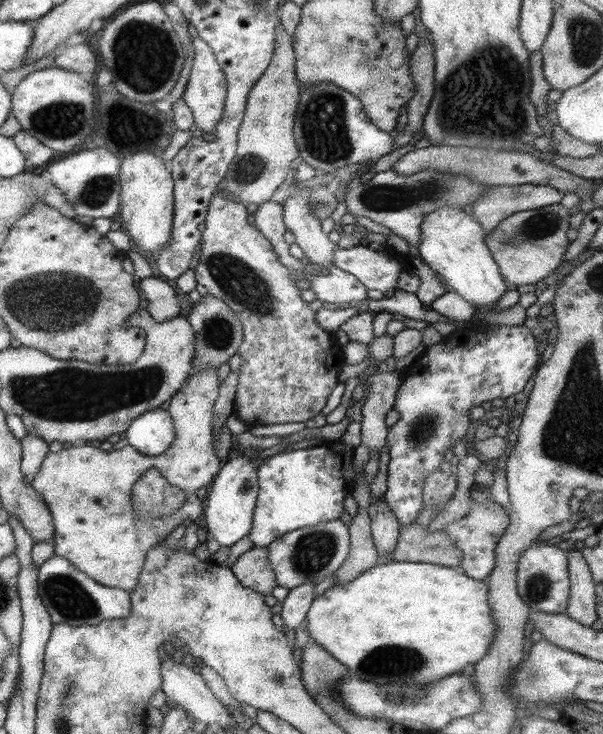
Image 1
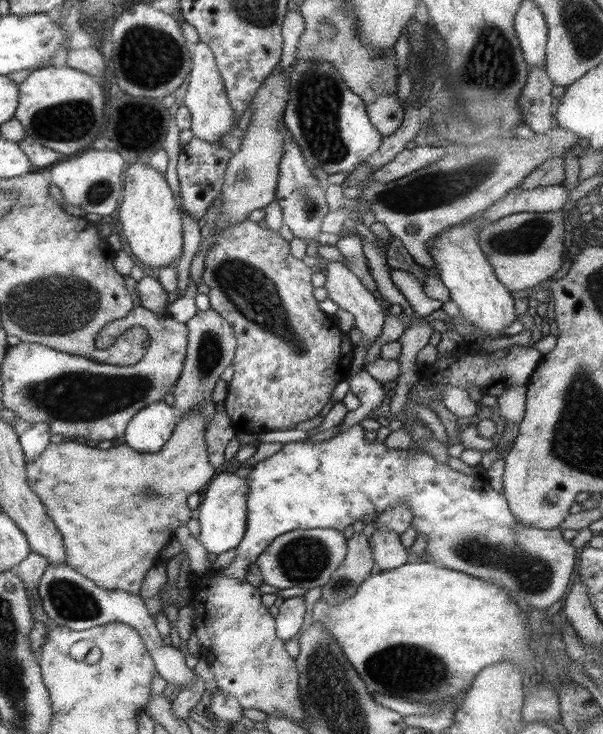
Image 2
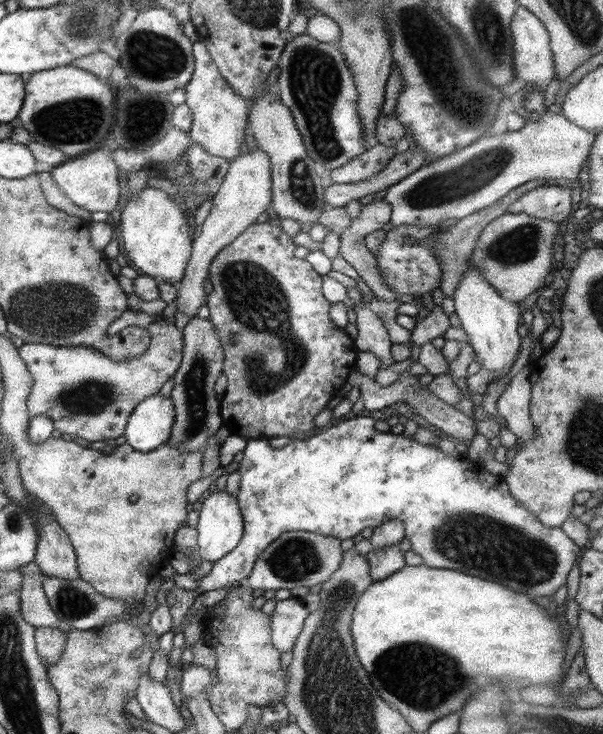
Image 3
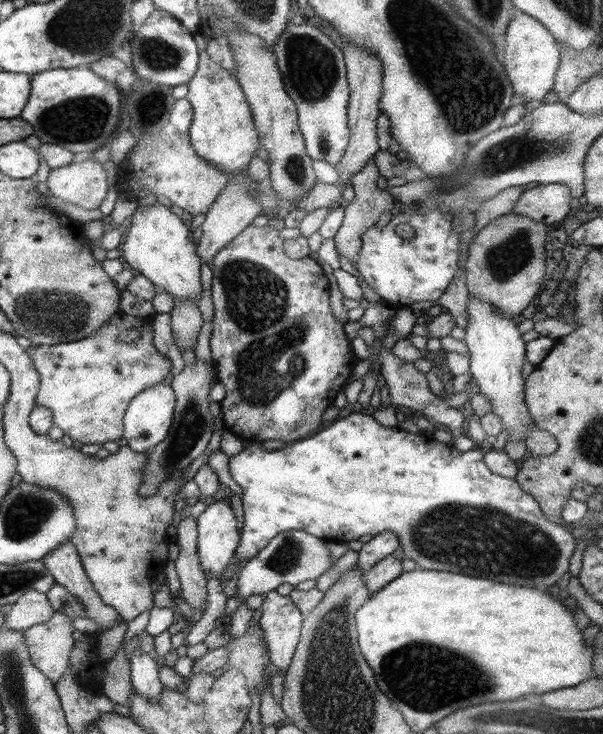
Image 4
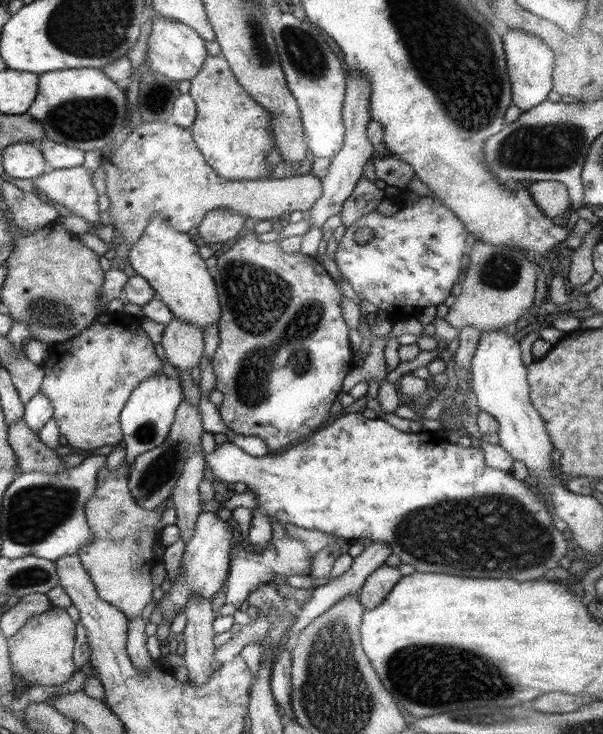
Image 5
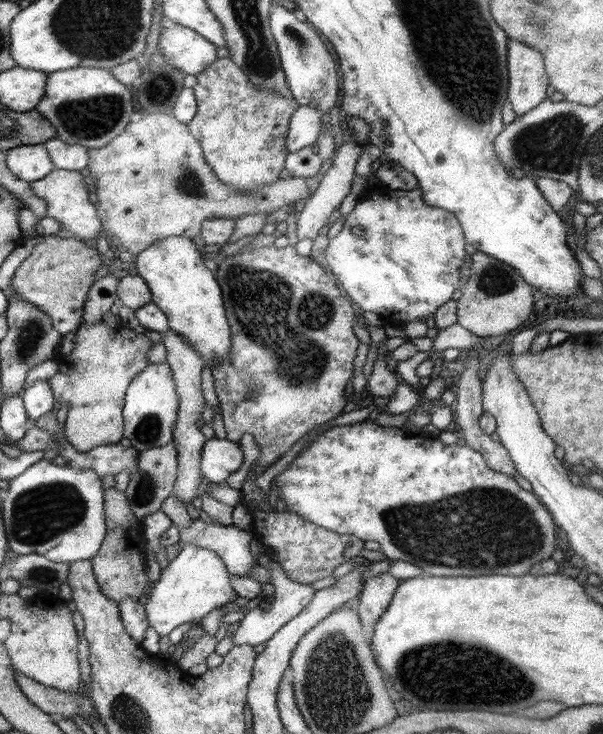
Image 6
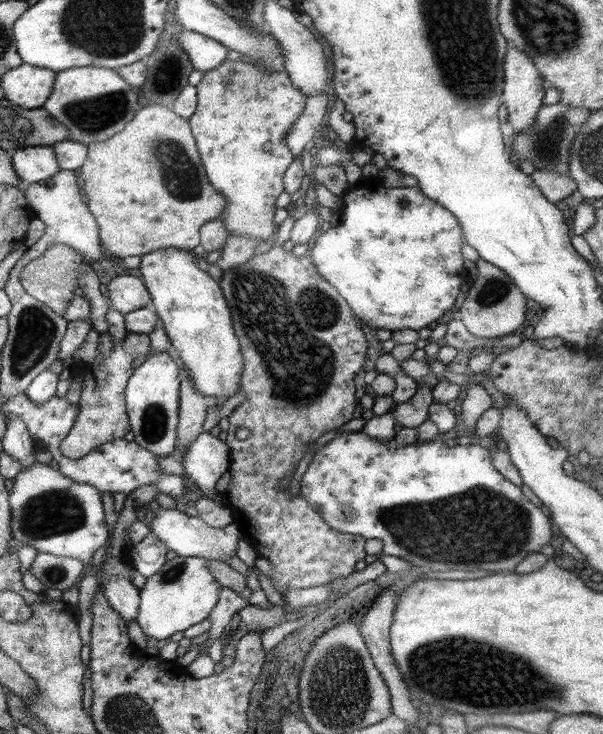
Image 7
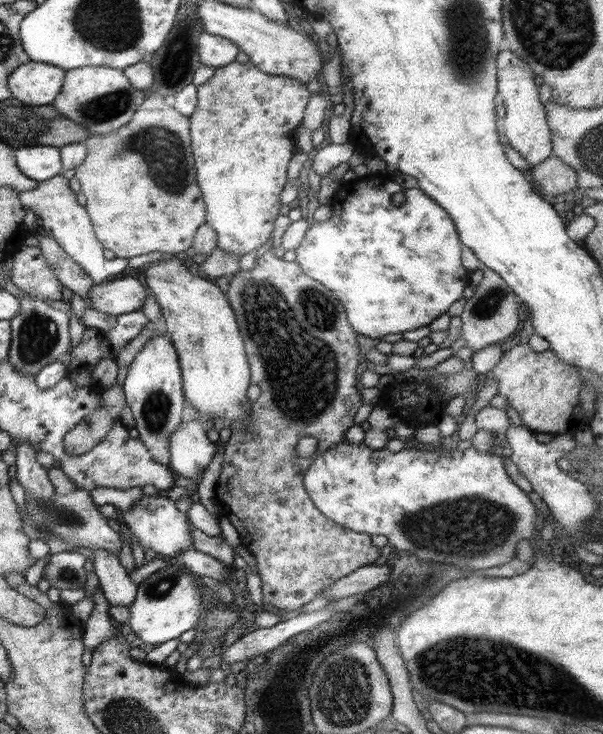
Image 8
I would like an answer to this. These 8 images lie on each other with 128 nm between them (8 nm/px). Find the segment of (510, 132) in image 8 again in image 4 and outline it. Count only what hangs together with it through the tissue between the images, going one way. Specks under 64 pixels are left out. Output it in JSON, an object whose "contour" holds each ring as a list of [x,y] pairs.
{"contour":[[[515,10],[502,40],[501,62],[511,83],[514,99],[523,102],[525,106],[541,104],[545,94],[552,90],[560,61],[559,46],[553,35],[531,16]]]}

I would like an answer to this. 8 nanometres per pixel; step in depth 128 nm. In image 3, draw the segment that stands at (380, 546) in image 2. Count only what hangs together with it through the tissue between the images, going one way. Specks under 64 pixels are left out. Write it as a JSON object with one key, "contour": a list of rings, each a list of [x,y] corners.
{"contour":[[[397,545],[385,546],[385,548],[373,548],[365,555],[367,564],[369,564],[369,576],[372,582],[379,582],[405,564],[404,552],[399,550]]]}

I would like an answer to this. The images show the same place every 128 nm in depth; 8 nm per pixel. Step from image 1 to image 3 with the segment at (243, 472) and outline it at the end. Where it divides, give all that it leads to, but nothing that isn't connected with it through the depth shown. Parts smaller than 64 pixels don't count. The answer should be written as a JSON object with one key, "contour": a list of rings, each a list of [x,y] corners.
{"contour":[[[212,489],[201,499],[201,509],[195,527],[196,543],[199,548],[199,558],[207,562],[215,562],[223,558],[227,552],[237,546],[243,532],[243,518],[238,502],[226,490]]]}

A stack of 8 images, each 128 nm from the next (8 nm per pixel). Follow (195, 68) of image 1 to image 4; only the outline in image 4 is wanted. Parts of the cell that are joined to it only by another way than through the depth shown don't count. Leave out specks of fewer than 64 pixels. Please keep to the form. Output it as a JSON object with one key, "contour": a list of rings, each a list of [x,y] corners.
{"contour":[[[198,51],[199,60],[193,76],[187,81],[185,99],[192,108],[192,120],[187,132],[196,155],[210,165],[230,174],[246,168],[259,148],[257,129],[253,125],[249,105],[234,75],[211,60],[205,51]]]}

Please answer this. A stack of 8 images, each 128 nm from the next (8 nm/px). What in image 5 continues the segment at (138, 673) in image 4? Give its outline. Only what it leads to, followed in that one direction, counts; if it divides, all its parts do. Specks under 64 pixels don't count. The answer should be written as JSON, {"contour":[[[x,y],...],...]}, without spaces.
{"contour":[[[135,615],[129,617],[127,623],[127,632],[126,632],[126,644],[125,650],[133,667],[141,673],[147,673],[149,667],[153,665],[154,660],[149,658],[147,654],[147,649],[145,648],[145,641],[147,640],[147,634],[143,629],[145,624],[141,619],[141,615]]]}

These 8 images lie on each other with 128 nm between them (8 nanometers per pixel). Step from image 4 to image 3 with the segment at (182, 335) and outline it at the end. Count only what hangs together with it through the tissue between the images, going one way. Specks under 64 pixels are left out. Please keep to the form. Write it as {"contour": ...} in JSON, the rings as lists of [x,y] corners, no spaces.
{"contour":[[[256,148],[228,162],[227,172],[219,189],[211,197],[211,202],[212,207],[208,215],[192,238],[191,254],[187,260],[183,276],[176,286],[178,291],[175,298],[176,310],[189,319],[196,317],[197,308],[201,304],[205,304],[206,294],[203,282],[208,277],[209,264],[215,258],[215,254],[221,248],[225,248],[229,242],[235,240],[251,223],[255,223],[257,216],[267,206],[270,206],[271,178],[267,154]]]}

